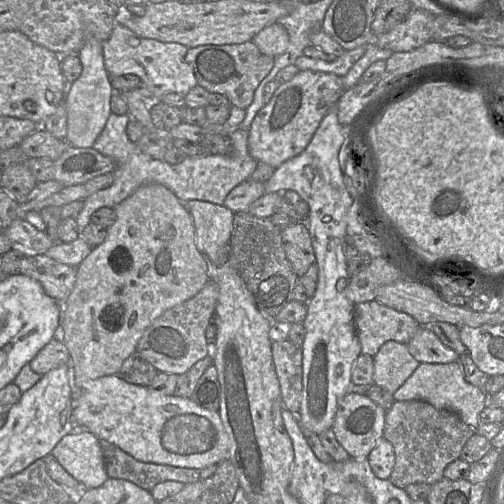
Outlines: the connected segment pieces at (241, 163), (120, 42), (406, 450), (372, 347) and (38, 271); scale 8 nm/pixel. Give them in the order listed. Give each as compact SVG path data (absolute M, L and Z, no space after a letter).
M234 105L230 106L230 114L226 125L235 129L231 130L230 133L233 151L229 155L205 154L201 156L186 156L180 163L172 165L163 160L150 157L140 150L138 144L130 141L126 134L126 127L131 118L129 113L124 115L111 113L93 148L115 160L117 166L113 171L114 181L110 187L90 194L84 200L84 207L75 219L80 237L81 232L90 222L94 212L102 207L115 208L137 188L148 183L164 185L182 202L200 200L223 205L229 192L243 181L249 179L258 163L248 150L249 131L238 127L244 120L245 114L244 109Z
M121 22L113 27L110 37L102 43L105 69L110 76L134 74L151 91L152 101L160 101L170 92L185 96L198 85L191 65L186 61L189 48L179 43L165 43L155 39L140 38Z
M423 400L395 401L386 412L384 438L393 446L395 465L390 482L405 489L416 483L434 485L444 477L445 468L460 458L468 439L476 431L453 411L441 410Z
M376 300L354 305L354 325L361 353L372 357L387 341L407 344L421 326L411 315Z
M43 254L23 257L20 274L37 280L49 297L62 303L74 288L77 270Z

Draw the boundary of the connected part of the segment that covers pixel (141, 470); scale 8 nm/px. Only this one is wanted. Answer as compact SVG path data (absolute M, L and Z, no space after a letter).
M106 440L99 441L108 477L130 481L147 491L169 480L183 484L202 481L212 476L217 469L217 465L195 469L141 462L118 446Z

